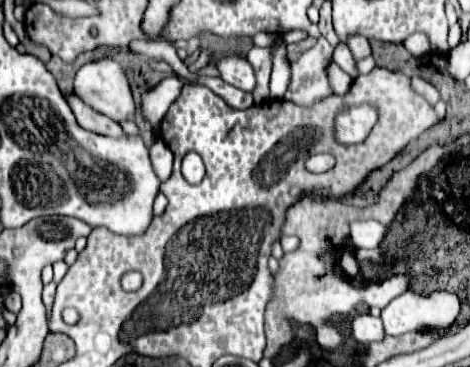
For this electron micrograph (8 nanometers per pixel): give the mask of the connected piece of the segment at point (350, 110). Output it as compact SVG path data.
M370 103L348 105L334 119L334 139L342 145L362 143L378 121L378 109Z

